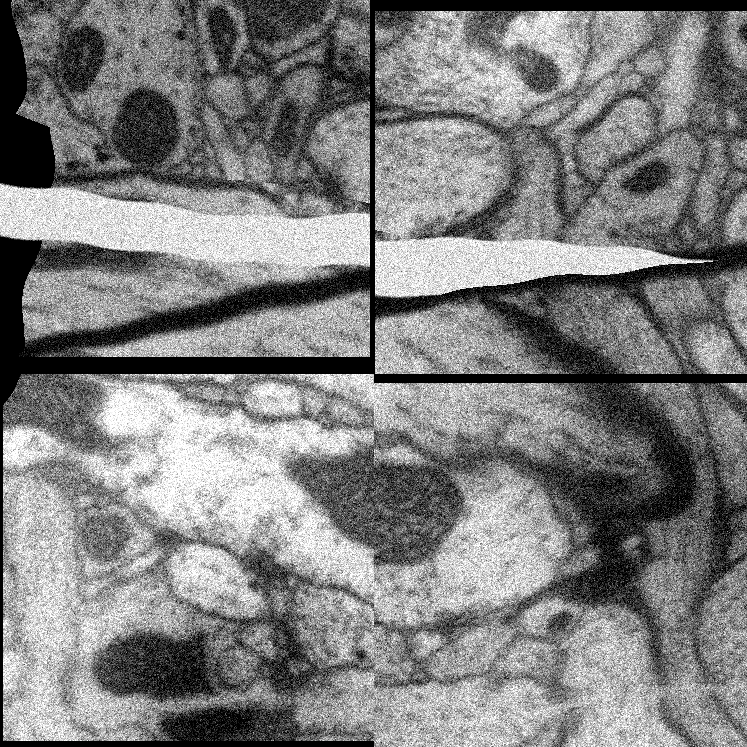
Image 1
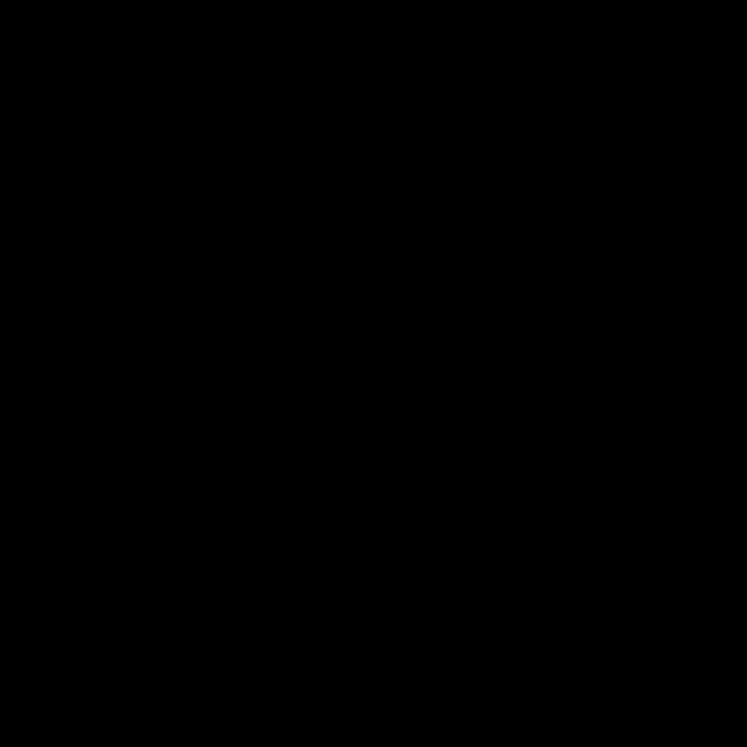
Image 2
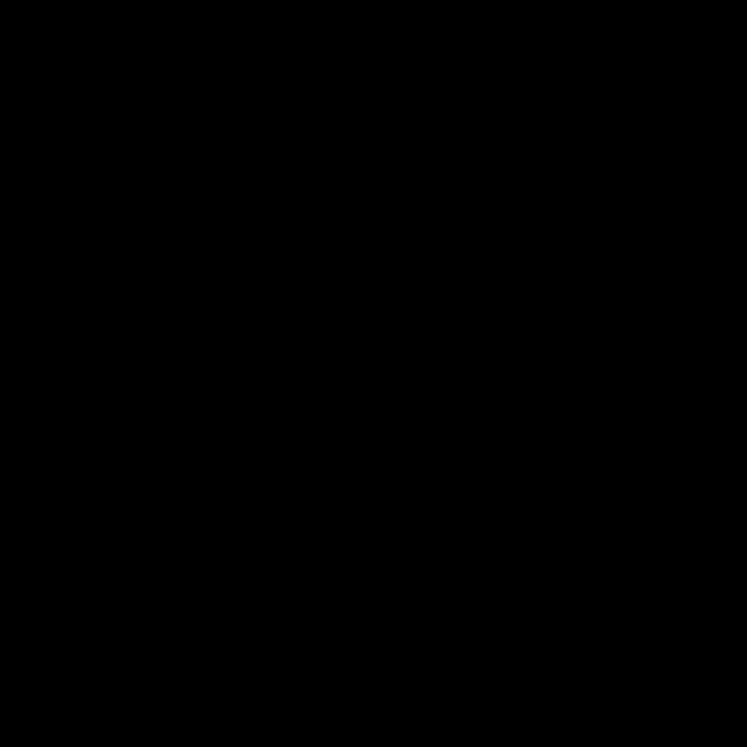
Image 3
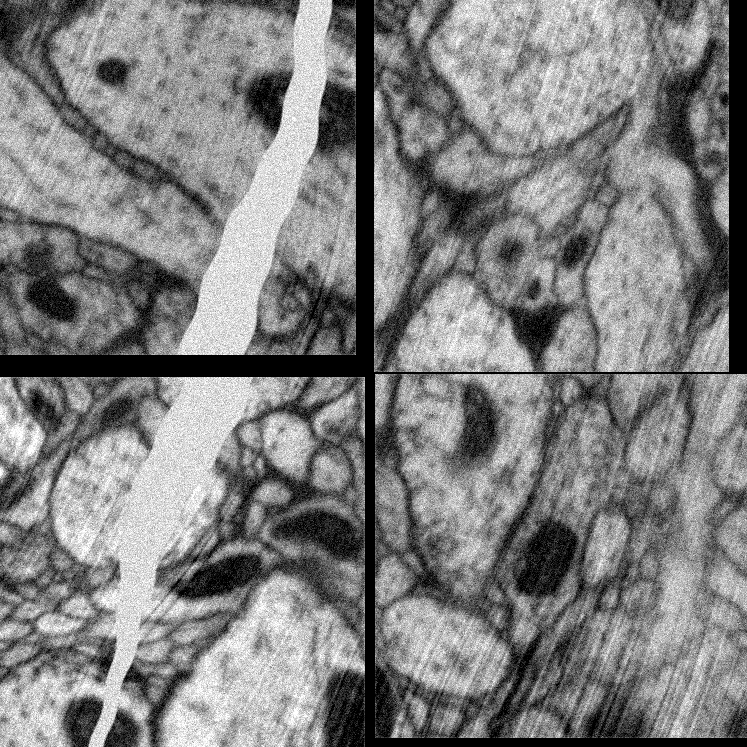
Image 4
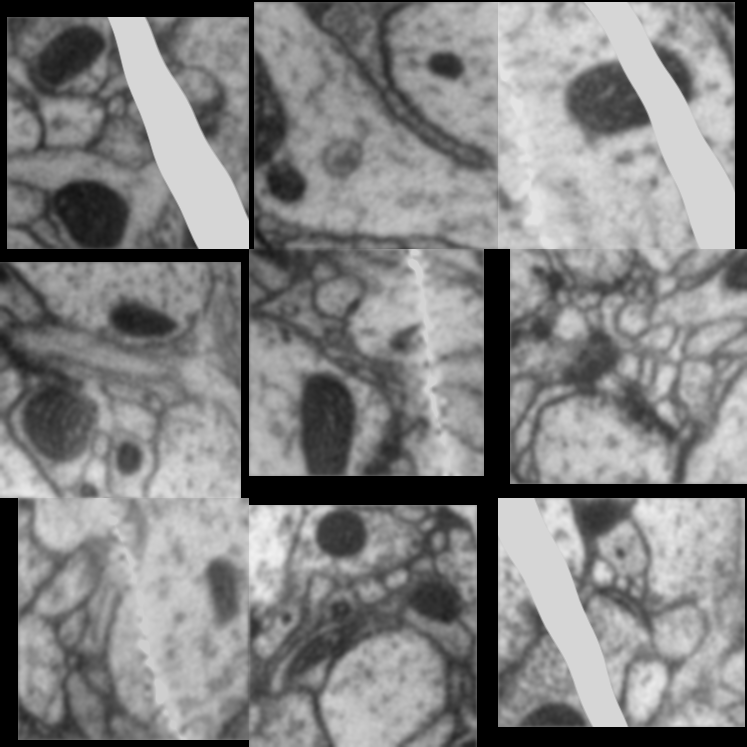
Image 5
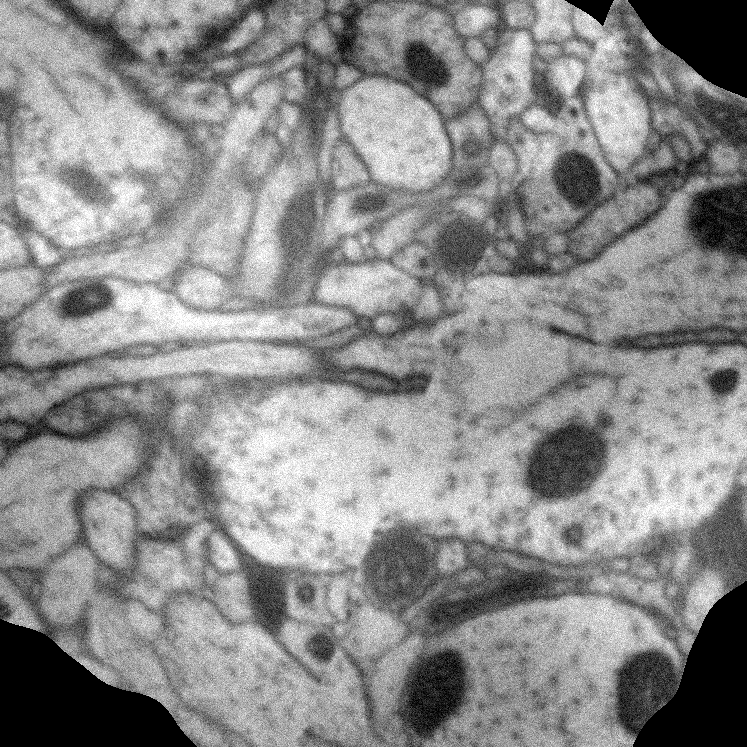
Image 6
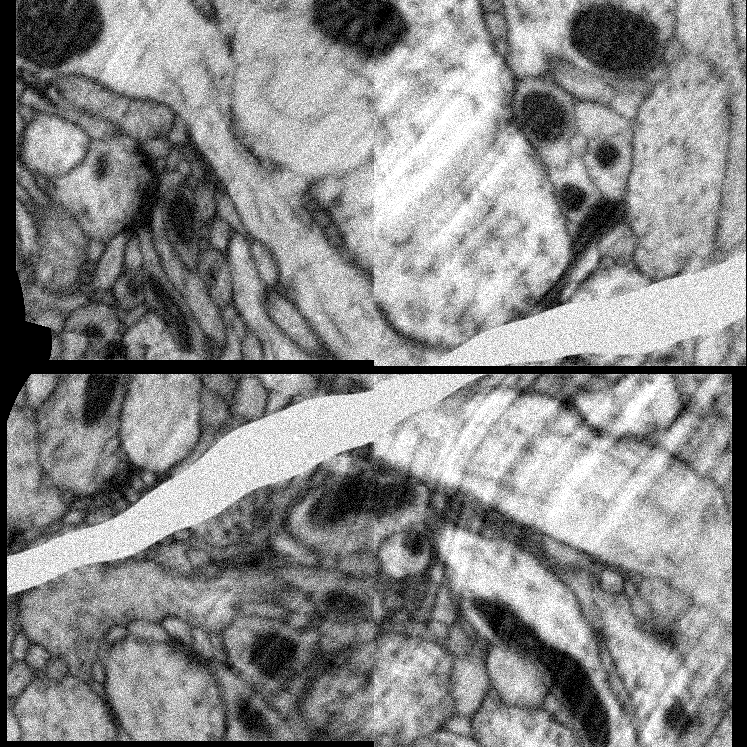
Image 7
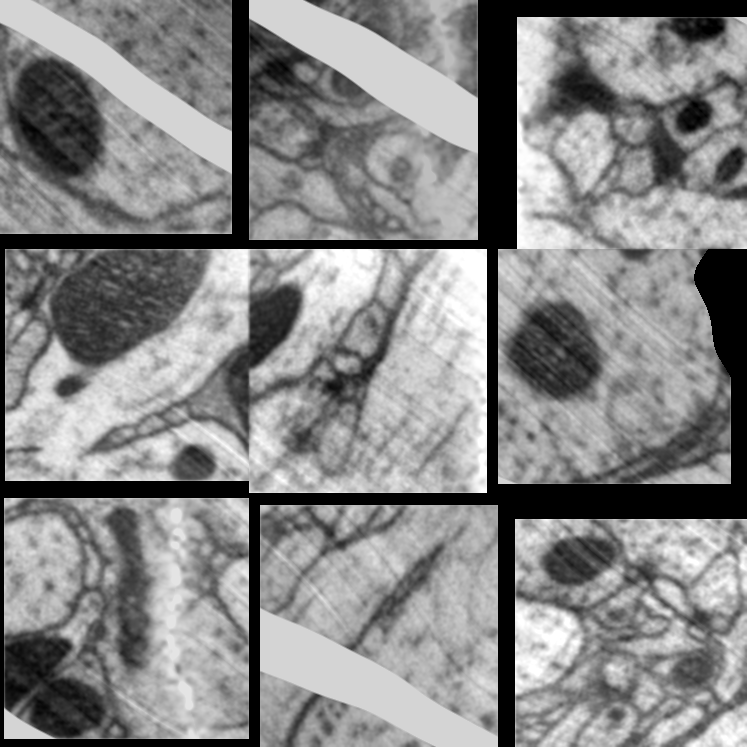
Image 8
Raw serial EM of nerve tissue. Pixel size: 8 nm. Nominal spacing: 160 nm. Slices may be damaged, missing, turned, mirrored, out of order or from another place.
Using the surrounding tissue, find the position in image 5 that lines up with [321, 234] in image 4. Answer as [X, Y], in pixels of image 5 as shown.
[584, 174]

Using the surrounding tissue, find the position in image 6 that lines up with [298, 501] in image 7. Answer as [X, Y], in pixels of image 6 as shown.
[326, 223]

